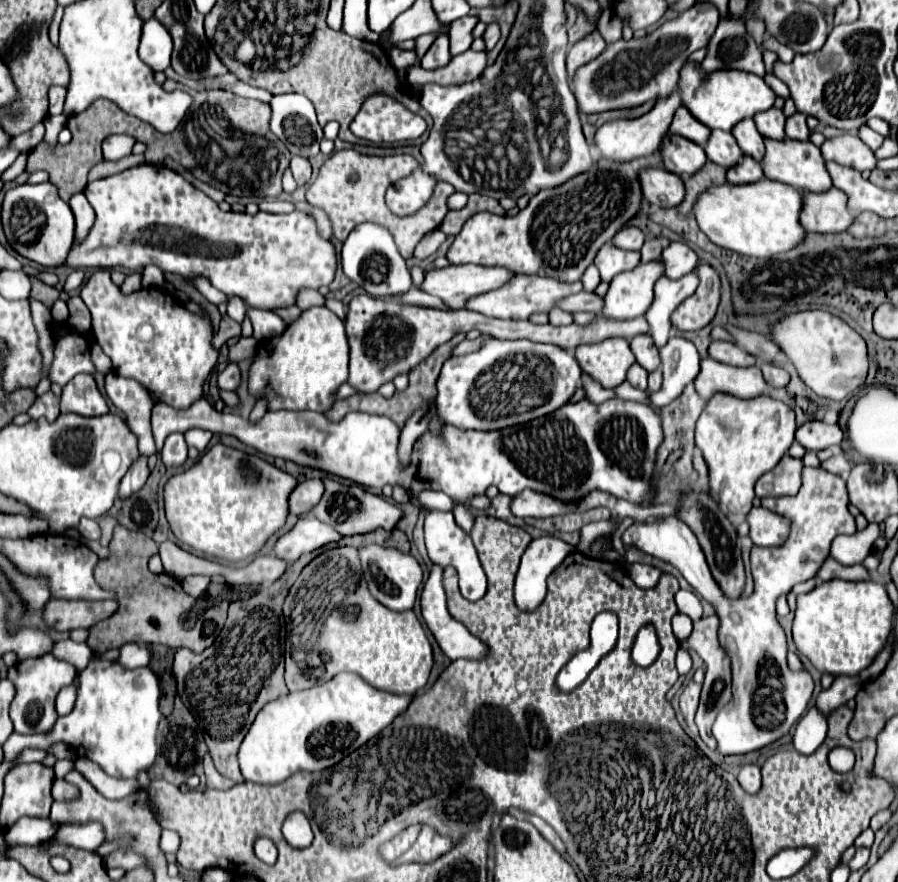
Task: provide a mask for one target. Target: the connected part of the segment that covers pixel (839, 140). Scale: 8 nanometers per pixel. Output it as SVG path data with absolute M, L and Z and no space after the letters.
M844 133L840 137L826 139L824 145L820 147L822 157L826 161L836 161L844 167L852 167L856 171L866 171L876 167L876 157L870 151L868 145L864 145L856 135Z

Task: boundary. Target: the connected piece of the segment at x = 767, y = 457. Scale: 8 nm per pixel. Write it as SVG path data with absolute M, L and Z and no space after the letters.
M714 393L696 423L696 445L702 449L710 469L710 493L732 513L746 515L752 509L756 479L774 469L794 441L794 411L770 397L740 399L728 393Z

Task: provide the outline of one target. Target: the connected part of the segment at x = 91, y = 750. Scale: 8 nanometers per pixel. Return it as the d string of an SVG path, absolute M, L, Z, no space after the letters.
M94 659L84 671L78 673L78 691L74 709L56 719L52 731L44 735L20 735L12 733L8 741L2 745L4 763L16 761L20 753L28 747L40 749L42 739L46 749L56 741L66 741L80 757L88 757L98 763L108 775L132 779L140 769L148 769L158 753L156 745L156 729L162 717L158 709L160 685L156 675L148 667L124 669L116 661Z

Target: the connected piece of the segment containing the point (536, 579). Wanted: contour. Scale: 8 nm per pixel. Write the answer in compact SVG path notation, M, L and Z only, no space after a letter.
M548 535L538 537L528 545L514 583L514 603L520 611L534 611L544 601L548 575L572 551L572 545Z

